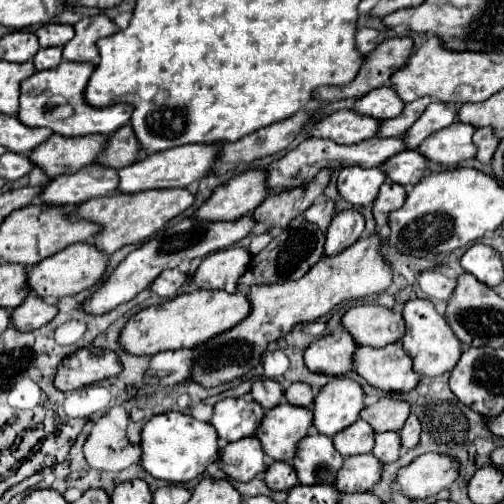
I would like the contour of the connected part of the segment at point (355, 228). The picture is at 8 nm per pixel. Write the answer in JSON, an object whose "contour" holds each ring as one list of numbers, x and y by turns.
{"contour":[[356,208,338,212,330,222,330,228,326,230,324,254,326,256,338,254,340,250,354,244,362,232,364,232,364,216]]}

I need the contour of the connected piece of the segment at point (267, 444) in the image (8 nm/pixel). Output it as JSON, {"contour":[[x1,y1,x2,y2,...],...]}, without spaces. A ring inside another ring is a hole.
{"contour":[[280,402,268,410,258,426,256,438,262,444,262,450,272,460,290,462,296,452,296,442,306,436,312,426,312,412,306,408]]}

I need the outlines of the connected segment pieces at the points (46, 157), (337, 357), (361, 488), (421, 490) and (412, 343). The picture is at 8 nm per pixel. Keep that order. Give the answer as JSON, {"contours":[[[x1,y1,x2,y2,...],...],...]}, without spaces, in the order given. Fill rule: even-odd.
{"contours":[[[52,134,40,148,34,148,30,160,40,166,48,178,56,178,60,174,74,174,84,164,92,164,100,152,106,148,106,136,90,134,66,138]],[[348,332,322,336,306,348,304,364,308,370,316,374,342,376,352,370,354,350,356,350,356,342]],[[358,454,344,458,342,468,334,480,340,494,368,492,382,476,382,464,372,454]],[[422,454,400,468,394,484,410,500,424,500,448,488,458,478,458,460,442,454]],[[414,298,408,300,404,304,402,310,402,320,404,320,404,336,400,336,400,344,404,348,404,352,410,356,412,364,414,364,414,372,420,372,420,376,438,376,438,374,446,374,454,368,454,364,460,358,460,342,458,338,452,334,450,326,446,324,444,316,440,312,436,312,434,304,430,300,422,300,422,298]]]}

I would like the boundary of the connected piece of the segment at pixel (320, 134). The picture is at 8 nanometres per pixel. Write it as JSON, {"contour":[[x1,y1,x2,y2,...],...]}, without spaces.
{"contour":[[338,110,322,118,312,130,314,138,332,138,336,144,358,144,378,134,378,120,354,110]]}

